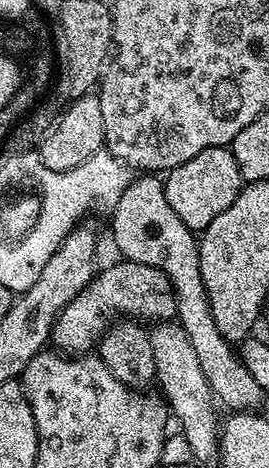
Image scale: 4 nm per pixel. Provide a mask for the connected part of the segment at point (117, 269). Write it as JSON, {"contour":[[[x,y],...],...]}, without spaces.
{"contour":[[[119,259],[99,271],[64,310],[54,323],[52,344],[63,354],[86,354],[102,339],[103,332],[115,318],[133,318],[138,322],[170,322],[177,317],[176,298],[172,282],[156,266]]]}

